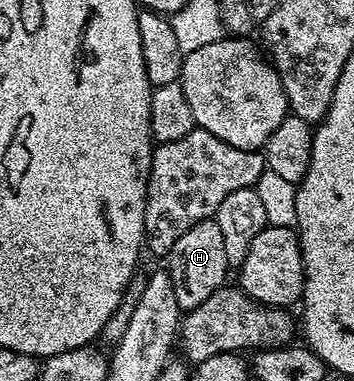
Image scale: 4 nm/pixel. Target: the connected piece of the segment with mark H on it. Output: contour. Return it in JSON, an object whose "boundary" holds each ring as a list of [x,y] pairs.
{"boundary":[[[215,218],[203,219],[201,223],[195,223],[178,241],[174,241],[174,249],[166,256],[166,270],[173,282],[174,294],[181,312],[192,311],[210,293],[214,293],[219,287],[225,286],[224,279],[230,274],[230,268],[226,261],[226,248],[222,242],[222,229],[218,229]]]}

